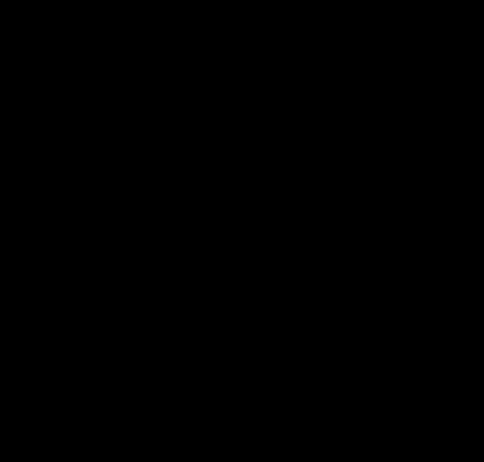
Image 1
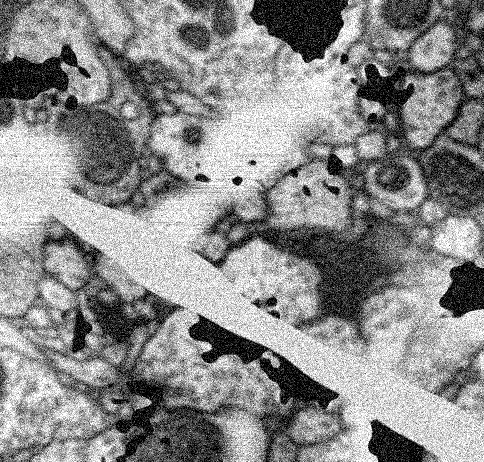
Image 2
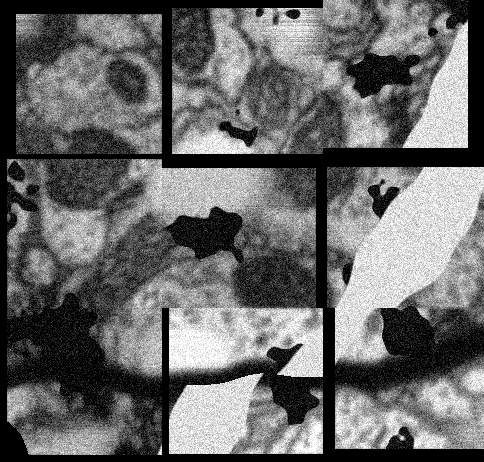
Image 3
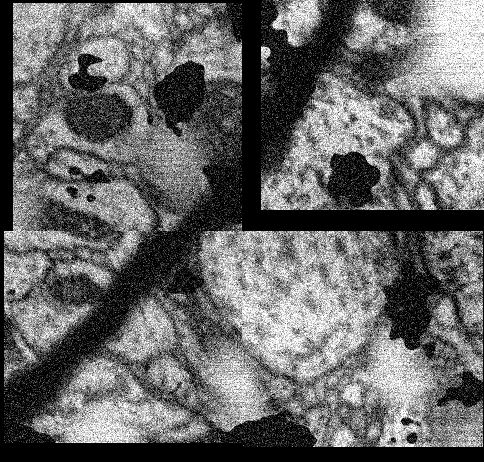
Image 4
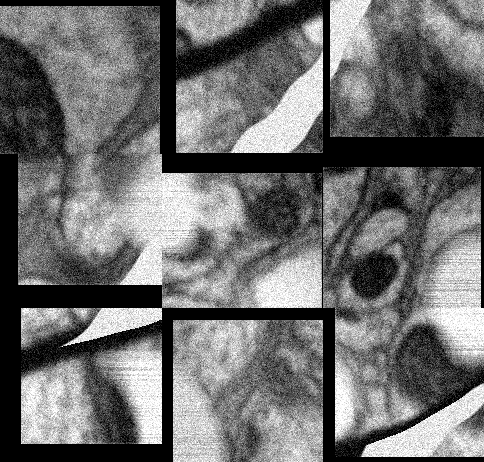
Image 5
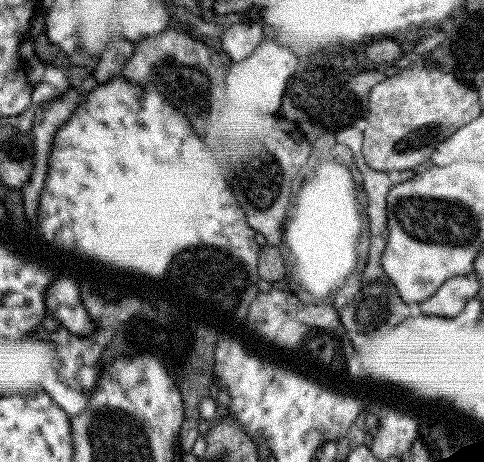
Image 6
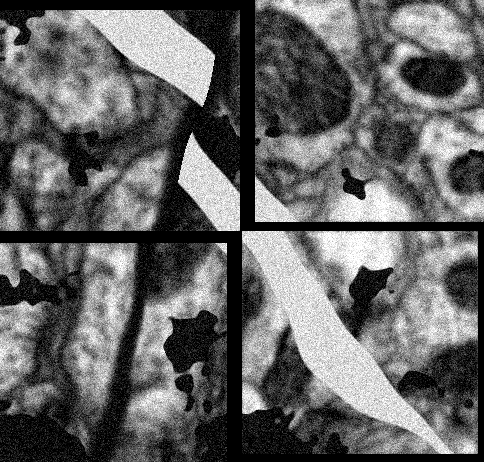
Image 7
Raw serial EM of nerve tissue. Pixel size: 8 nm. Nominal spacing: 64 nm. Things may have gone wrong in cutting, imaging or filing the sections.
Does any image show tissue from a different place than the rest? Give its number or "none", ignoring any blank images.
2

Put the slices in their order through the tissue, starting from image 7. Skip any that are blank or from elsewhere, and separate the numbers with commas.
7, 5, 6, 4, 3

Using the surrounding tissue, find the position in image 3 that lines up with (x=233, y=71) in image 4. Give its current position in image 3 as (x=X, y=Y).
(x=356, y=124)

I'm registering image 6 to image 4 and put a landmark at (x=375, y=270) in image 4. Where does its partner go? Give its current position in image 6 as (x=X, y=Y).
(x=61, y=220)

